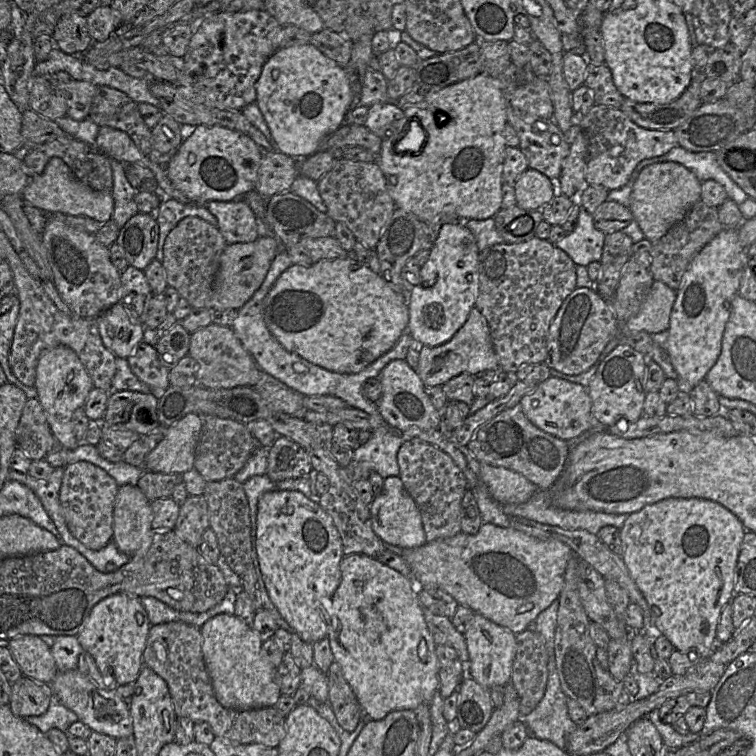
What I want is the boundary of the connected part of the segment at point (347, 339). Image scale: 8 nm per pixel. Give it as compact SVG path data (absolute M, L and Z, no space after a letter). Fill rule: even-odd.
M352 253L336 259L322 259L312 265L291 265L266 295L263 311L269 330L287 351L336 373L362 371L391 350L401 335L408 332L407 296L396 292L380 274L359 262Z

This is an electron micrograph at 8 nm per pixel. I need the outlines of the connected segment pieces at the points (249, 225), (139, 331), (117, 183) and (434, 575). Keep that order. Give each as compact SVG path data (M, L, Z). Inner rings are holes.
M242 199L209 201L205 207L217 219L217 228L227 244L253 242L259 237L257 217Z
M120 303L98 316L96 323L103 344L117 358L127 359L142 342L144 325L133 323L128 310Z
M110 159L110 164L113 176L112 196L114 199L114 209L111 220L121 228L138 212L134 200L134 196L138 190L134 189L127 180L121 162L115 159Z
M483 523L476 534L460 532L450 538L426 542L419 547L404 549L401 557L409 565L412 579L420 590L441 588L459 605L518 634L525 631L542 611L559 598L564 587L567 563L573 554L572 549L559 540L539 539L513 527Z

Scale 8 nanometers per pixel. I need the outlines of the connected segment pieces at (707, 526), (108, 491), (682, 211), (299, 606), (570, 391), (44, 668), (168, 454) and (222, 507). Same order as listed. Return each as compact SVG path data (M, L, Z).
M666 498L659 502L648 504L641 510L627 516L620 529L620 538L622 543L621 557L635 584L647 601L650 610L652 609L652 606L657 606L658 609L661 610L659 616L656 616L653 612L651 612L652 629L658 634L665 636L673 645L674 650L678 650L683 653L696 651L696 653L703 659L708 659L708 657L716 650L716 629L724 605L730 602L734 596L735 569L744 534L744 526L735 514L721 504L707 499Z
M77 461L64 467L59 501L70 533L91 550L100 550L113 539L113 509L116 481L100 467Z
M673 162L651 164L641 170L630 195L629 209L651 243L658 241L701 200L701 181L685 166Z
M300 491L264 493L258 501L256 549L262 578L271 604L305 642L314 644L326 638L330 616L321 610L320 600L331 598L341 582L340 562L344 556L341 537L332 518Z
M550 376L520 400L523 413L536 427L559 439L578 437L593 425L592 400L587 387Z
M20 635L9 640L8 649L24 676L50 684L59 672L50 647L36 635Z
M185 415L167 428L162 440L145 456L143 468L164 474L183 474L193 469L201 429L202 416Z
M234 478L207 482L203 496L208 505L209 528L216 534L220 555L237 575L243 576L248 566L253 564L250 509L243 484Z

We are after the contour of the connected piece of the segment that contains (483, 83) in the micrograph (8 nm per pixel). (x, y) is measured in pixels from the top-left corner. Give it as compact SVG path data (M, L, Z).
M479 73L438 91L428 91L422 102L402 108L408 119L419 121L426 131L427 141L418 154L401 154L395 150L400 136L382 139L376 161L385 175L387 189L396 208L411 212L425 222L436 221L442 216L458 217L461 220L494 217L502 207L503 168L507 147L503 131L508 123L507 107L502 83L486 73Z

